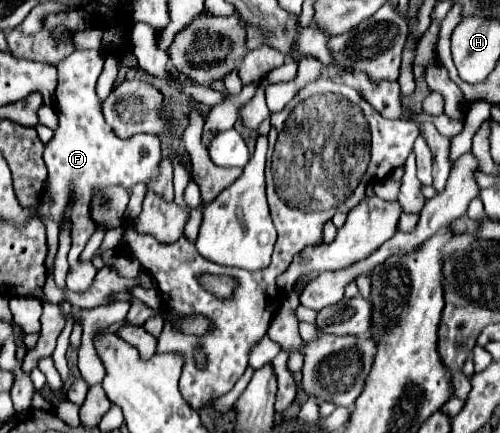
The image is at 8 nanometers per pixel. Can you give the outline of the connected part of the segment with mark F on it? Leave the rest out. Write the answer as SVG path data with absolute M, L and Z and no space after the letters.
M74 51L64 57L58 69L58 87L56 101L52 105L58 127L54 137L45 147L43 159L48 170L48 179L40 193L38 217L44 223L54 223L58 229L68 227L72 237L72 247L67 256L70 270L66 277L66 286L74 293L86 293L97 274L92 263L80 263L78 257L96 231L96 221L90 211L92 191L112 185L132 187L134 183L150 183L158 175L158 165L162 161L160 139L156 135L140 133L130 139L120 139L112 127L104 121L100 101L96 97L96 79L102 71L104 55L100 51Z

